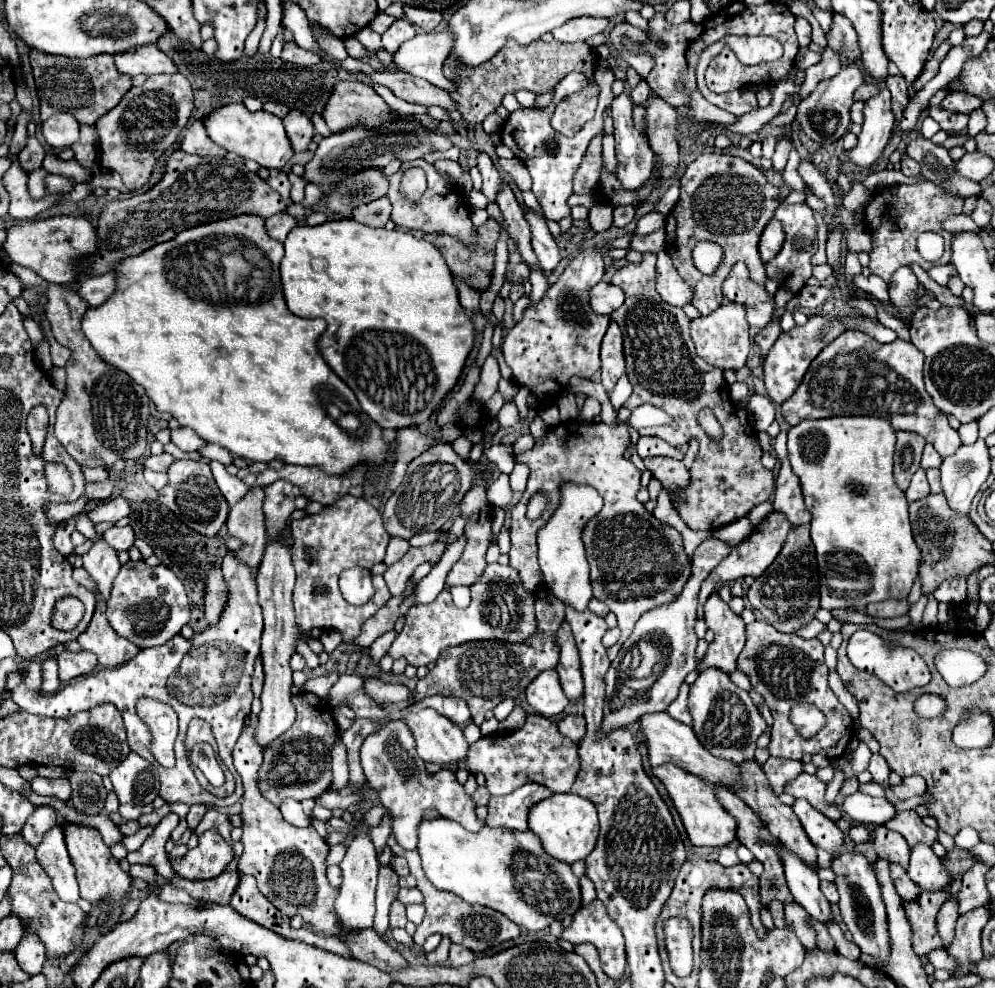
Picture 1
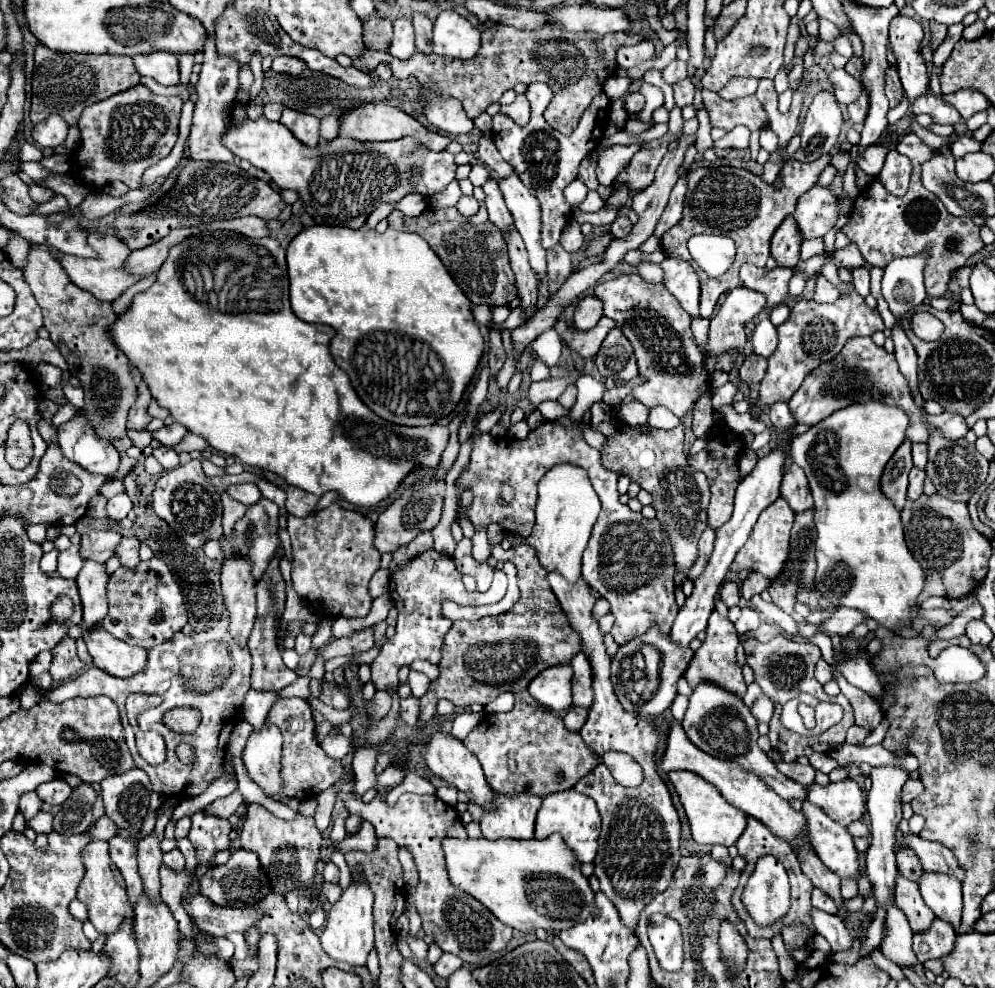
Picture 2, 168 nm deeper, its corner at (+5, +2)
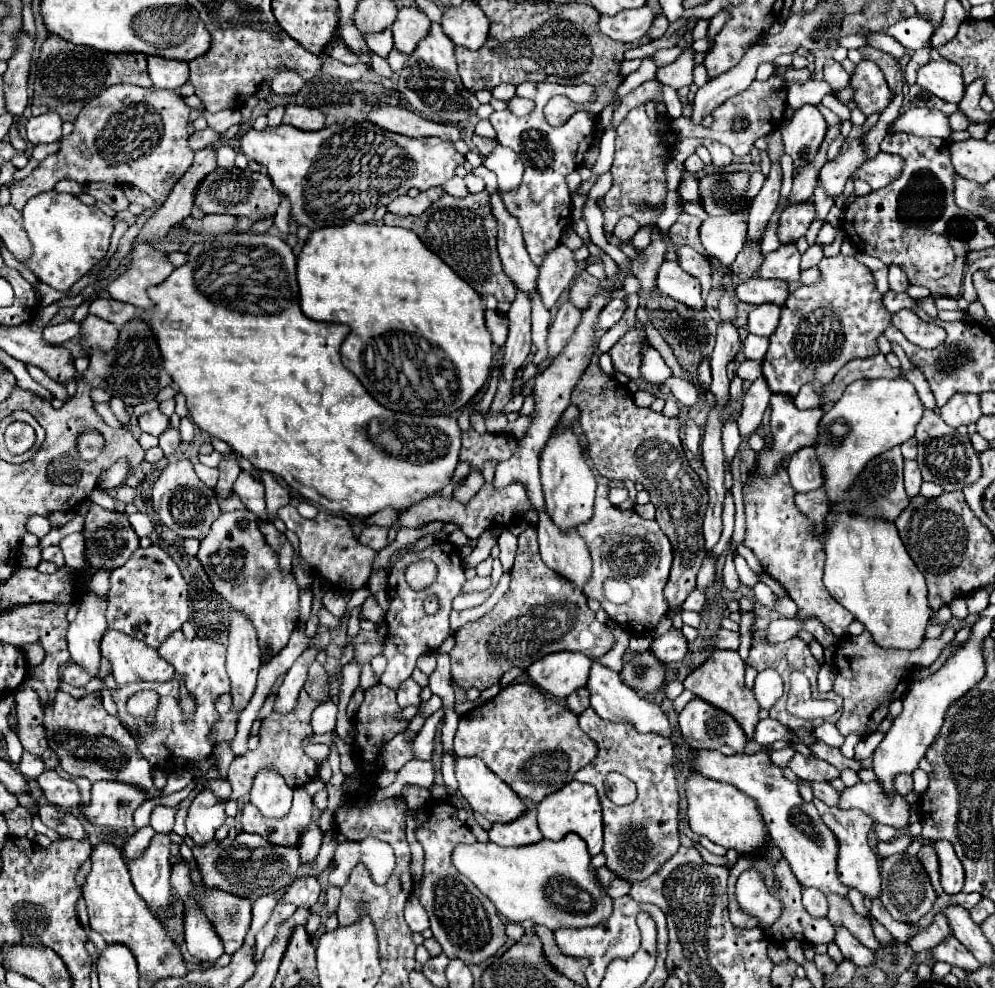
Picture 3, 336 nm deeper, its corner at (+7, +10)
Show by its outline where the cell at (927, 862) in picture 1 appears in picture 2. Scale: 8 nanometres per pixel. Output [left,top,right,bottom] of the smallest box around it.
[919,872,961,932]

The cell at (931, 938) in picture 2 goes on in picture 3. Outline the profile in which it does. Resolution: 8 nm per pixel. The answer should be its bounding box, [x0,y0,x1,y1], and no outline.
[931,936,979,972]

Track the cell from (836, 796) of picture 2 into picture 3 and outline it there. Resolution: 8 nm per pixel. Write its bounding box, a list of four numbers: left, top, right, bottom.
[837,782,909,828]

